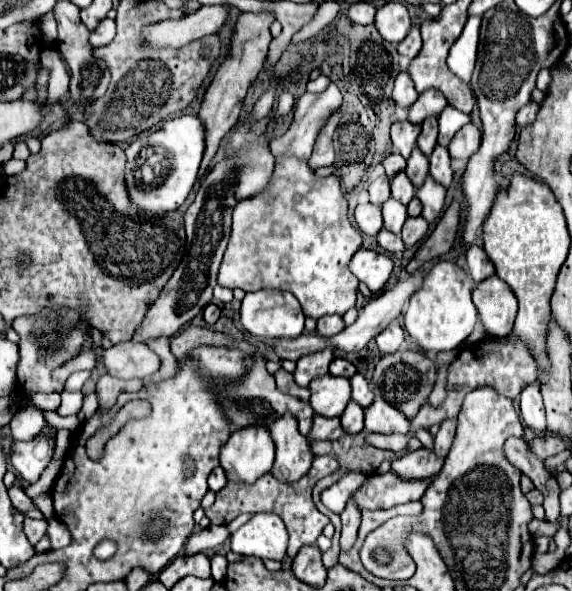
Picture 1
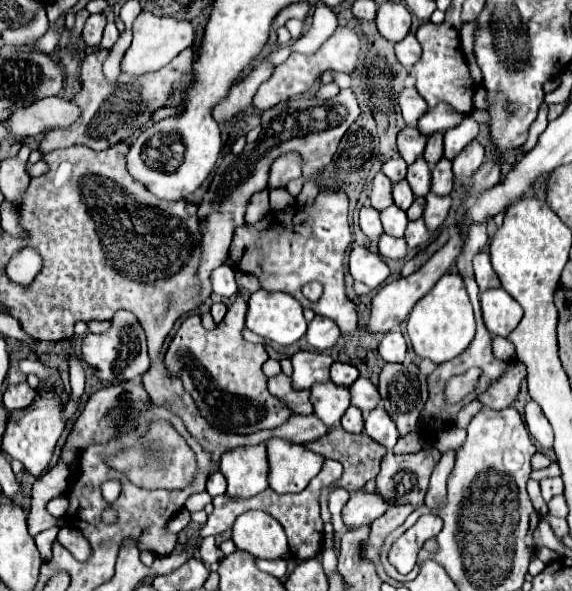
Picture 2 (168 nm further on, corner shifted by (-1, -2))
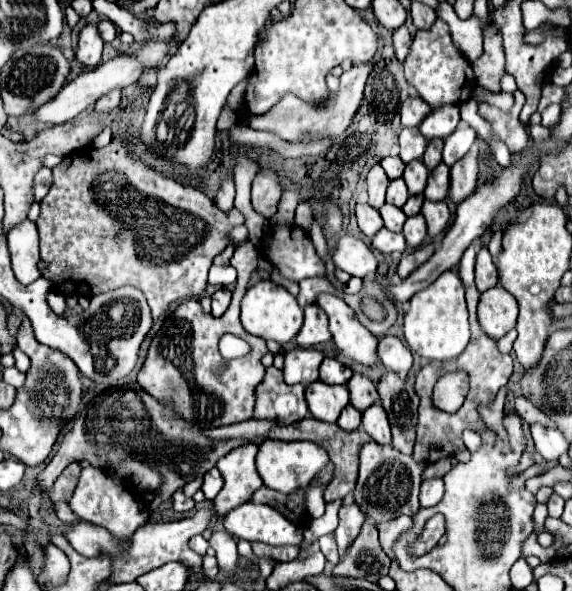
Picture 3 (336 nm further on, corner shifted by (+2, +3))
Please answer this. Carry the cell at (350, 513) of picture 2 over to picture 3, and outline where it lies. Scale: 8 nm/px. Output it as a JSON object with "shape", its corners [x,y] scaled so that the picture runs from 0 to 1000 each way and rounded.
{"shape":[[[621,853],[593,863],[593,890],[586,897],[586,917],[589,917],[589,927],[593,927],[596,941],[603,937],[603,931],[624,910],[628,893],[631,893],[635,883],[638,883],[638,873],[635,873],[635,866]]]}

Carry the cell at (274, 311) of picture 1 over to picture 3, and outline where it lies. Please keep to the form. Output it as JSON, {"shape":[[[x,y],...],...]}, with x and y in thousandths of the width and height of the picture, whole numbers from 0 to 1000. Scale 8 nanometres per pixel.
{"shape":[[[456,474],[446,484],[439,484],[421,508],[421,548],[442,569],[498,582],[512,575],[526,558],[530,521],[519,514],[516,501],[505,497],[495,484],[484,484],[474,474]]]}

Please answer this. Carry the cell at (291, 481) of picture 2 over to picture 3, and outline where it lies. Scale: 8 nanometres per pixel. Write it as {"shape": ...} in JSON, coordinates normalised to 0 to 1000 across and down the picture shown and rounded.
{"shape":[[[463,745],[449,765],[449,799],[460,819],[491,836],[509,836],[512,829],[537,826],[554,799],[575,782],[575,772],[561,755],[547,748],[495,748],[495,745]]]}

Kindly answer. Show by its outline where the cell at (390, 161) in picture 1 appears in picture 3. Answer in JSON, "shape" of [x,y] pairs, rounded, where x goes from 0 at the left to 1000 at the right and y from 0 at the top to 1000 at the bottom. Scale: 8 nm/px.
{"shape":[[[691,264],[691,267],[670,267],[666,281],[670,281],[670,288],[673,288],[673,294],[677,294],[680,305],[701,301],[705,288],[708,288],[708,277],[705,277],[705,271],[698,264]]]}

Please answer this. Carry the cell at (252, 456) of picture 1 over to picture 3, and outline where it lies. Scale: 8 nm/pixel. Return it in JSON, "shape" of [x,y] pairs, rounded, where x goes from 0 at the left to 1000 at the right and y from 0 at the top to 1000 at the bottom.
{"shape":[[[432,751],[404,761],[379,782],[379,792],[393,812],[393,822],[372,846],[372,860],[383,873],[393,873],[400,863],[428,853],[442,832],[460,822],[446,795],[446,768],[449,755]]]}

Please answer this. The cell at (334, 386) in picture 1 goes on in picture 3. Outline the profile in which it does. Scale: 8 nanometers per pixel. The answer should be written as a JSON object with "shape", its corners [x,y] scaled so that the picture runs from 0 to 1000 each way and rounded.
{"shape":[[[547,646],[533,660],[540,697],[565,714],[589,714],[596,694],[610,684],[607,653],[579,653],[568,646]]]}

